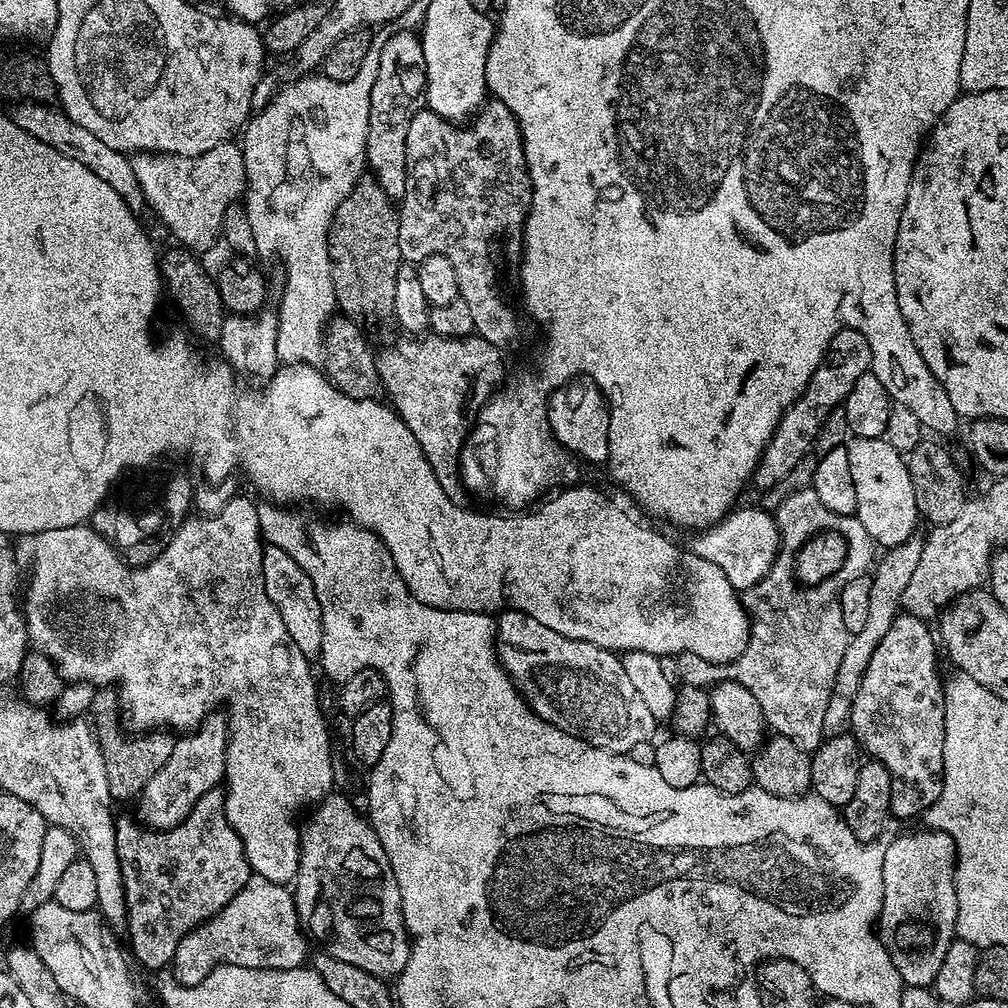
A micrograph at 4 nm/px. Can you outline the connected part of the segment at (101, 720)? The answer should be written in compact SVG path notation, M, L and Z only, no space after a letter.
M104 686L96 691L87 715L90 717L98 746L102 750L102 758L106 762L106 782L110 782L110 794L113 801L128 800L131 796L132 799L139 797L146 782L150 782L150 778L154 778L154 774L158 774L158 770L166 766L170 753L174 751L177 737L168 730L129 734L122 723L118 693L112 686Z

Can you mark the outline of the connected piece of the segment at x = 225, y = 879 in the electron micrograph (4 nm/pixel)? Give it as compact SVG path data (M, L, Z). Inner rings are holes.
M214 787L190 810L181 824L163 830L149 830L139 819L124 816L116 820L116 845L118 862L122 866L122 882L126 890L126 910L128 911L128 944L130 956L144 968L164 968L171 965L178 950L178 942L199 924L205 924L210 917L218 914L242 886L246 886L250 875L248 859L244 853L242 838L230 826L224 813L224 792Z

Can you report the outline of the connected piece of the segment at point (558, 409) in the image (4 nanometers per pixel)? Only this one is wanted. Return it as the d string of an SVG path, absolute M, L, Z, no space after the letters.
M582 382L559 385L549 393L548 426L555 439L574 456L601 465L607 463L609 456L611 412L601 390L591 382Z

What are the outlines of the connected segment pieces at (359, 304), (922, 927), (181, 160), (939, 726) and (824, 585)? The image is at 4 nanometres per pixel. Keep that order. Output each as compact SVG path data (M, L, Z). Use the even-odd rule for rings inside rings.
M371 178L356 181L354 190L338 206L328 231L328 253L330 254L330 278L334 282L336 307L349 320L384 320L392 316L394 310L394 285L398 283L398 270L402 263L398 250L398 222L400 214L393 197L378 186Z
M924 828L888 842L883 854L883 906L877 916L877 936L890 954L907 987L931 987L953 940L957 924L956 843L944 831Z
M229 142L214 146L214 150L206 150L201 156L170 156L167 152L137 152L131 157L134 178L138 178L138 186L144 195L144 203L156 211L156 216L168 227L173 241L197 253L204 251L212 243L221 239L223 219L226 210L232 203L245 195L248 179L244 165L244 149L239 143Z
M897 615L896 621L890 626L890 630L886 630L886 638L882 638L882 642L878 642L878 650L874 650L874 654L870 654L870 662L866 666L866 674L862 674L862 686L858 686L858 694L852 697L851 735L855 736L857 742L860 743L861 749L871 759L877 760L882 766L886 766L886 770L892 779L889 810L893 817L897 816L900 820L908 820L911 816L923 817L927 813L928 808L934 806L934 802L938 802L938 798L942 794L942 786L944 785L944 743L946 742L946 730L944 729L945 681L942 679L942 676L940 680L940 664L936 661L938 640L934 635L933 629L931 632L928 628L931 627L925 621L919 620L917 616Z
M812 487L798 489L778 505L774 511L776 528L780 532L780 551L770 570L754 586L743 589L742 603L744 611L748 613L750 624L750 639L742 654L728 664L711 664L706 658L698 658L698 654L677 656L679 673L682 685L698 686L711 689L714 684L721 684L723 680L733 680L750 690L754 698L758 698L758 706L762 706L767 727L775 734L790 738L795 745L806 753L815 752L821 740L825 739L826 706L832 697L834 678L838 674L838 666L842 666L842 654L846 654L850 634L846 630L846 622L842 622L842 608L840 606L840 584L835 579L824 580L821 584L801 586L795 575L796 555L806 541L822 532L836 532L848 547L848 558L842 565L844 580L853 580L854 577L865 571L868 563L871 565L872 548L874 541L870 534L866 534L866 526L859 515L834 514L822 501L818 494L814 494Z

